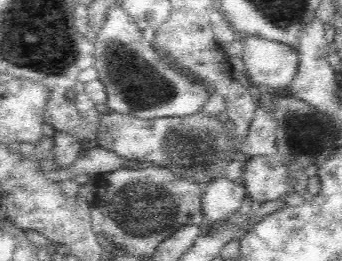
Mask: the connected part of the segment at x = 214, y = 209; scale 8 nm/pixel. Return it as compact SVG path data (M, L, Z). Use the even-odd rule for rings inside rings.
M225 176L207 184L203 192L203 214L207 226L217 226L237 214L247 198L247 188L241 182L231 182Z

